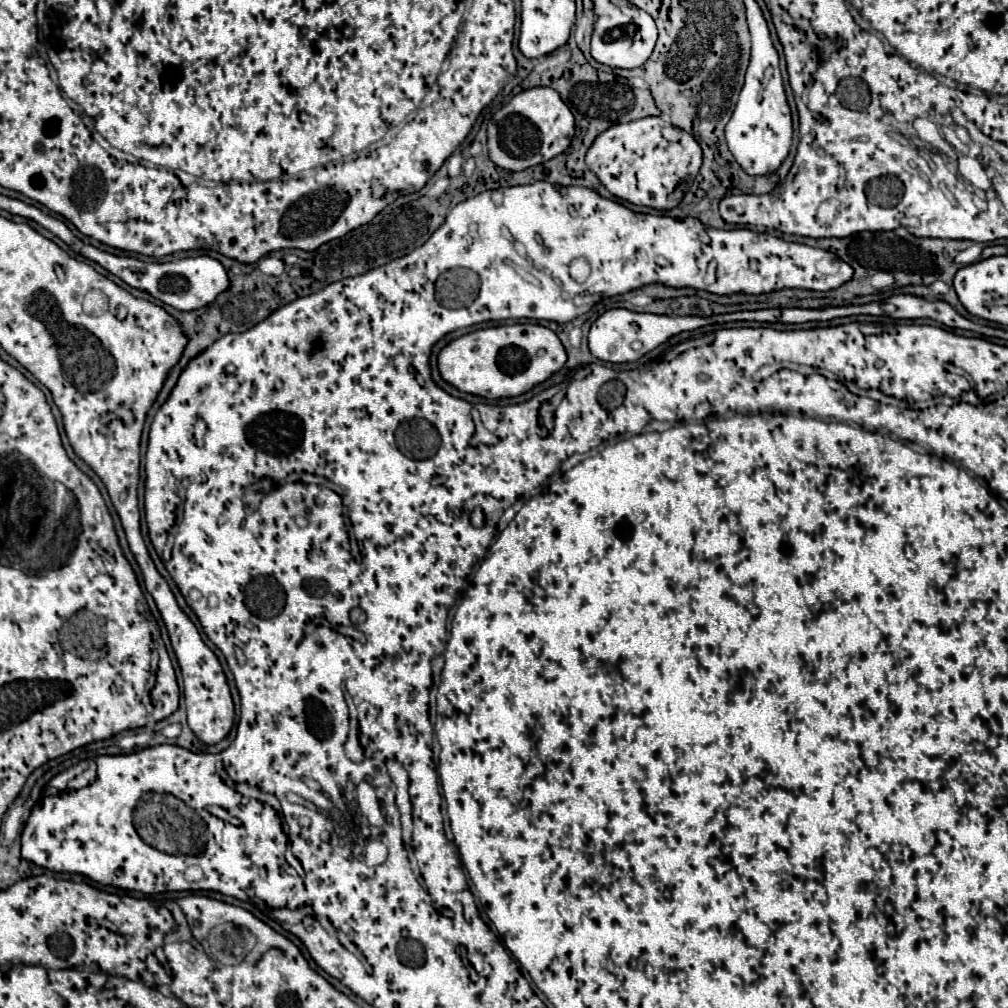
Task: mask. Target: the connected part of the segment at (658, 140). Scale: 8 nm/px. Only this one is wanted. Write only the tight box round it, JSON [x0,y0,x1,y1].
[586,116,702,210]

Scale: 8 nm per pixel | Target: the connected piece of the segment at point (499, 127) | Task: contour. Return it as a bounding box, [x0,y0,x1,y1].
[488,88,574,172]

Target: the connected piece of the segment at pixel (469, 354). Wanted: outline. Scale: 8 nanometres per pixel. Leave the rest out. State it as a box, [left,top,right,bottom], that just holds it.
[438,324,566,400]

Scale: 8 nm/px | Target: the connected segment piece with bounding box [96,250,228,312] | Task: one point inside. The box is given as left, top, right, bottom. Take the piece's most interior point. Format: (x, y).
(188, 284)

